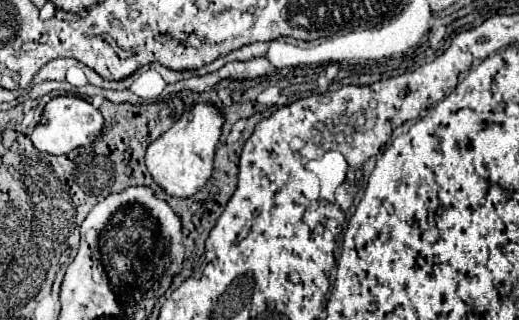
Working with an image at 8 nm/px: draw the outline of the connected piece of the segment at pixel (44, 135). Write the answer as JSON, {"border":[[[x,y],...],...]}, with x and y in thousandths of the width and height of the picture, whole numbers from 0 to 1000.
{"border":[[[121,297],[98,309],[87,341],[83,341],[83,372],[60,416],[64,453],[79,478],[98,478],[98,484],[121,484],[141,472],[145,459],[171,453],[179,447],[198,403],[198,359],[191,341],[183,341],[168,309],[145,303],[145,297]]]}

